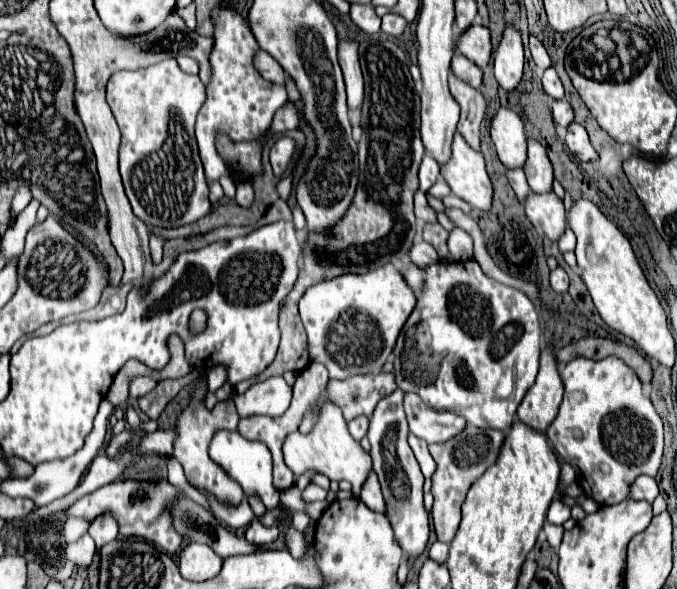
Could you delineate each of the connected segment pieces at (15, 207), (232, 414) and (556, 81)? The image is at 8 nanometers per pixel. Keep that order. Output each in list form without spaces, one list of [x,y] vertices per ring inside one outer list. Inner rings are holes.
[[[22,184],[22,186],[16,190],[16,196],[14,196],[14,200],[12,200],[12,214],[18,216],[18,214],[30,204],[30,200],[32,200],[30,188],[28,188],[28,184]]]
[[[200,382],[198,392],[194,392],[190,406],[186,406],[180,416],[178,416],[178,430],[180,436],[176,440],[176,448],[174,448],[174,456],[180,460],[180,464],[184,466],[184,474],[188,478],[188,482],[198,488],[198,490],[208,490],[212,496],[216,496],[218,500],[222,500],[224,504],[234,504],[238,506],[244,500],[244,492],[240,488],[240,484],[236,484],[236,480],[232,480],[224,468],[220,468],[216,462],[210,460],[208,456],[208,446],[214,438],[214,434],[218,430],[236,430],[240,416],[236,414],[236,408],[232,404],[232,400],[228,400],[228,410],[204,410],[204,406],[200,404],[202,396],[206,392],[206,384]],[[194,408],[194,410],[190,410]]]
[[[548,68],[542,76],[542,86],[544,86],[544,92],[554,98],[554,100],[562,100],[564,98],[564,86],[556,74],[554,68]]]

